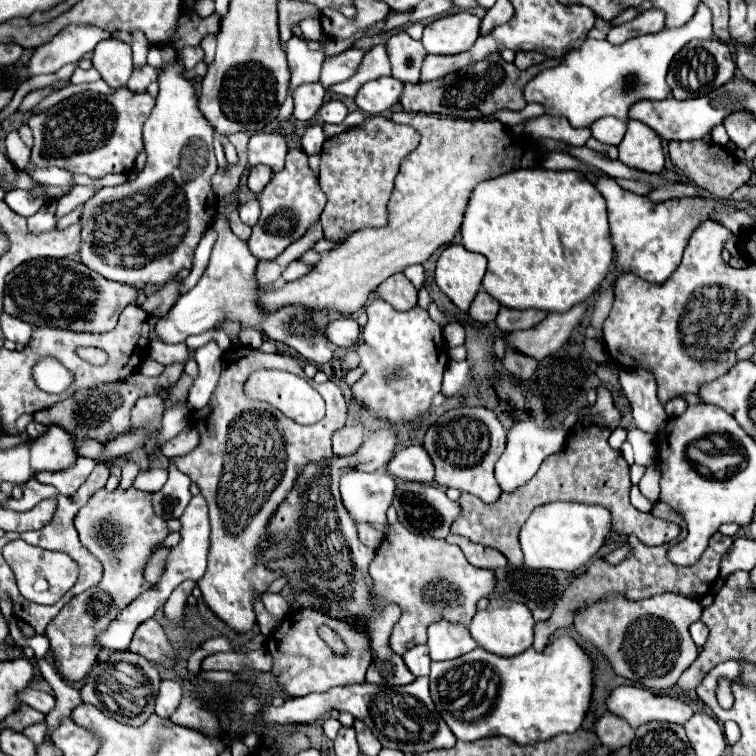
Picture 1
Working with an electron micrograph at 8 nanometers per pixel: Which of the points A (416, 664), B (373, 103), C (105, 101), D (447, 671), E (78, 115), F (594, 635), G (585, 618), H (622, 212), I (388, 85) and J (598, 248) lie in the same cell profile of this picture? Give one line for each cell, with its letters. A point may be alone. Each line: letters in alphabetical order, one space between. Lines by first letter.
A
B I
C E
D
F G
H
J

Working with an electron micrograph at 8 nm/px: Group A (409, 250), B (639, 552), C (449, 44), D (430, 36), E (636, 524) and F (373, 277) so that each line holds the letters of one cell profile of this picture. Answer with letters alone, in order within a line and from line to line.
A F
B
C D
E

